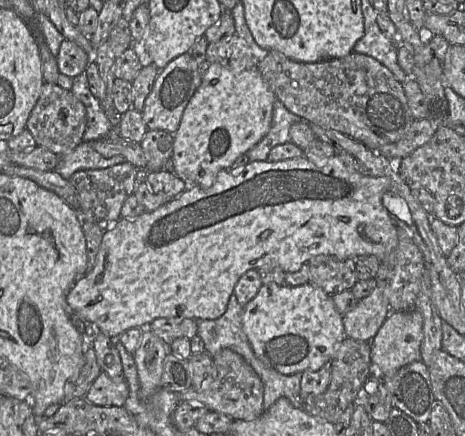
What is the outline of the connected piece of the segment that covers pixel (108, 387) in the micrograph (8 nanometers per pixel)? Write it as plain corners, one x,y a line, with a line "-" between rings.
101,371
85,396
85,400
97,406
124,407
129,396
129,386
124,375
110,378

